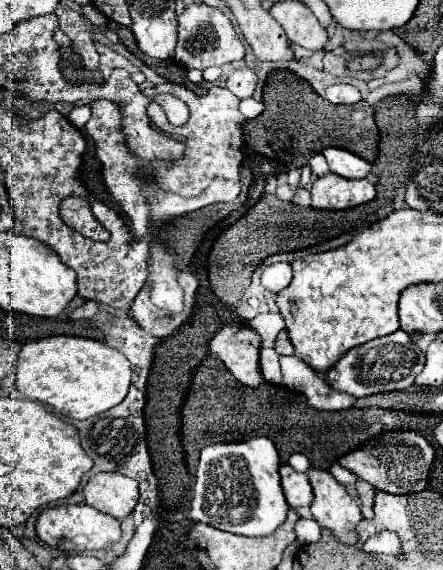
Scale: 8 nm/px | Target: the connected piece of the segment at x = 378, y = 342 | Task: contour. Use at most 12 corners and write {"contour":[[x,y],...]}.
{"contour":[[404,330],[348,350],[324,378],[362,398],[410,388],[422,350]]}

